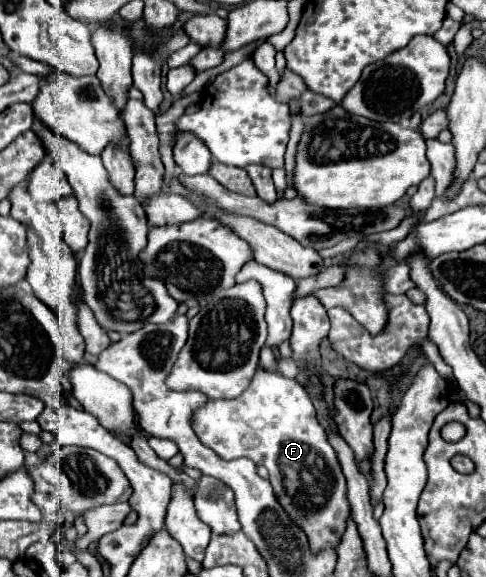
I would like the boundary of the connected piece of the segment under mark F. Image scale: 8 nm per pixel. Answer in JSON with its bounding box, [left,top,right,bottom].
[195,368,351,554]

